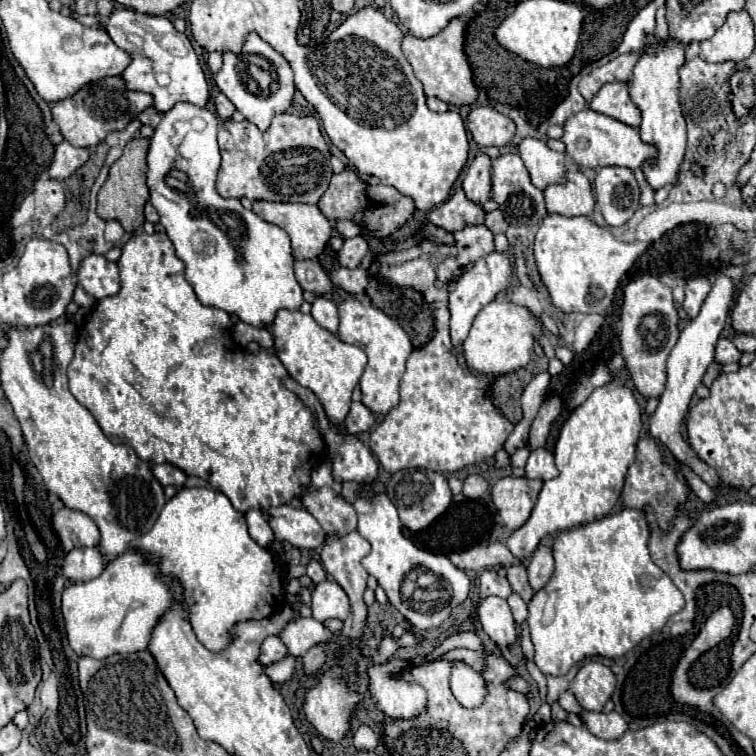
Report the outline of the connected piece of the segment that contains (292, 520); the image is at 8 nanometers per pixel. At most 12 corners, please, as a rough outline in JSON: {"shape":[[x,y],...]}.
{"shape":[[293,506],[269,508],[277,540],[299,550],[323,546],[319,522]]}

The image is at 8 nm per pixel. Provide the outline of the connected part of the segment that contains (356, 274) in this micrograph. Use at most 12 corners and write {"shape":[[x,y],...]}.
{"shape":[[337,266],[329,272],[335,288],[361,294],[369,284],[369,270]]}

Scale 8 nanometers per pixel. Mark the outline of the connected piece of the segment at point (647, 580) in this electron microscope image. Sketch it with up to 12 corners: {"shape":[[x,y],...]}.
{"shape":[[647,510],[557,534],[533,662],[621,658],[685,600]]}

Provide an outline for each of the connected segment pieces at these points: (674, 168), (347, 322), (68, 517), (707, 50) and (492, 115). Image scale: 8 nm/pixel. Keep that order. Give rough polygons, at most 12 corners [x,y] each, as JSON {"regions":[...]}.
{"regions":[[[651,38],[629,94],[643,118],[647,184],[677,184],[687,146],[679,106],[685,46]],[[337,304],[339,340],[369,364],[363,404],[387,414],[413,346],[379,308]],[[71,508],[53,514],[53,530],[65,552],[97,546],[97,524]],[[745,10],[699,44],[707,62],[739,62],[755,50]],[[489,106],[473,108],[467,128],[481,148],[503,148],[513,120]]]}

